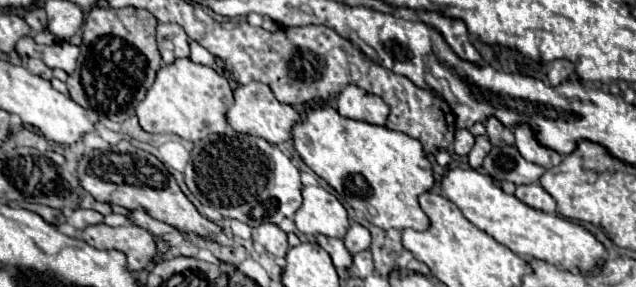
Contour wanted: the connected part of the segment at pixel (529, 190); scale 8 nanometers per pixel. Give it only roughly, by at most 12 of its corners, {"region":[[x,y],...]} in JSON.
{"region":[[540,186],[516,188],[516,198],[536,210],[554,214],[554,198]]}

